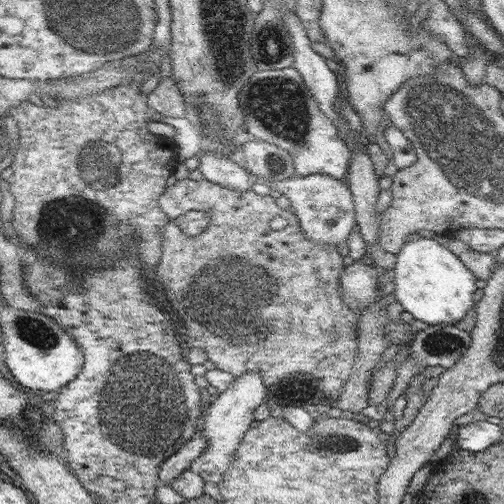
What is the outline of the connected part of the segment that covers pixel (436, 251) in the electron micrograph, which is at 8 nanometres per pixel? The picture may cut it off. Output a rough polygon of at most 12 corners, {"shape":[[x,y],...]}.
{"shape":[[445,243],[398,252],[393,294],[428,325],[454,325],[480,285]]}

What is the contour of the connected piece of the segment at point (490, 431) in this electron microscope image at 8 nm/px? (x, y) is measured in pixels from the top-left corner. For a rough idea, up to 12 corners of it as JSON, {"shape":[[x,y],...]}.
{"shape":[[483,421],[459,428],[457,444],[469,454],[503,437],[502,426]]}

